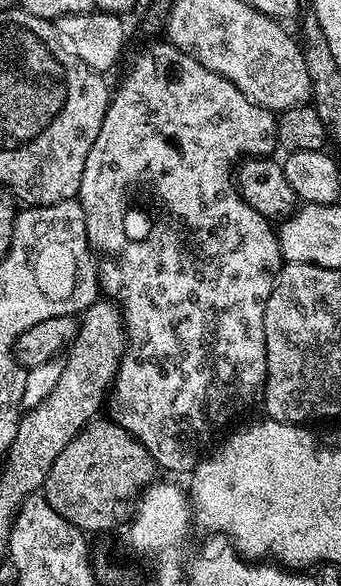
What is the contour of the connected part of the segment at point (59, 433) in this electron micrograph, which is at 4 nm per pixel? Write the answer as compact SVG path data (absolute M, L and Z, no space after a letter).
M107 297L91 303L79 316L76 336L63 356L64 368L57 373L48 396L37 407L29 406L21 414L21 428L40 427L44 439L73 439L100 413L103 403L105 406L106 392L115 384L125 342L124 313L120 306Z

